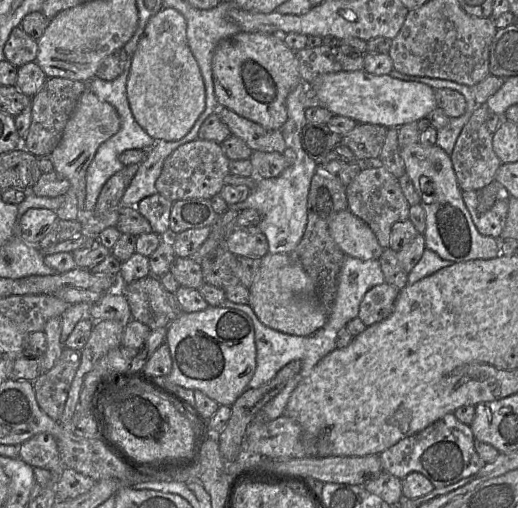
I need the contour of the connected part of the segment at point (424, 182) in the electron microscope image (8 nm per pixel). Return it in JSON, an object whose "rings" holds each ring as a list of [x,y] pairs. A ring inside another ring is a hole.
{"rings":[[[419,143],[400,148],[400,155],[405,165],[405,172],[413,182],[420,197],[420,205],[426,214],[424,232],[426,248],[438,254],[442,259],[457,263],[500,256],[500,241],[482,235],[472,220],[464,203],[463,191],[458,185],[450,155],[436,144],[422,146]]]}

